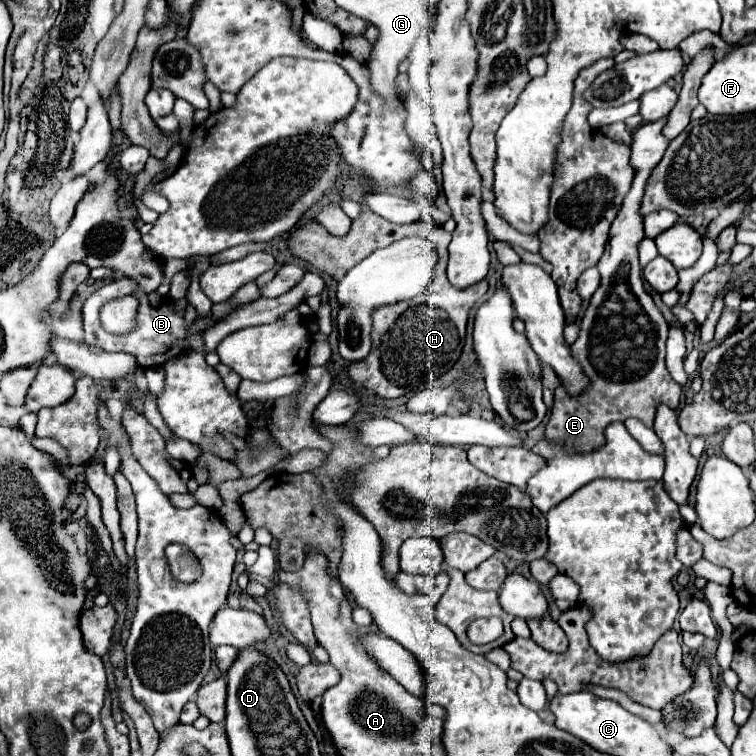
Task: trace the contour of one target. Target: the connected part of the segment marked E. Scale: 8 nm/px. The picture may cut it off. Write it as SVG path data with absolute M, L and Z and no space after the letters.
M666 119L644 123L632 133L632 167L636 169L636 177L618 217L612 223L606 251L598 261L602 281L588 303L588 309L580 321L580 335L572 345L572 351L592 385L578 397L570 397L564 387L554 391L554 407L546 425L546 439L562 443L564 449L572 453L590 453L600 449L605 444L603 431L614 421L636 417L646 427L652 427L656 407L660 403L674 411L680 405L682 387L670 377L664 363L668 323L656 309L652 297L646 293L638 265L638 245L644 239L638 209L646 179L668 147L666 137L662 135L664 123Z

